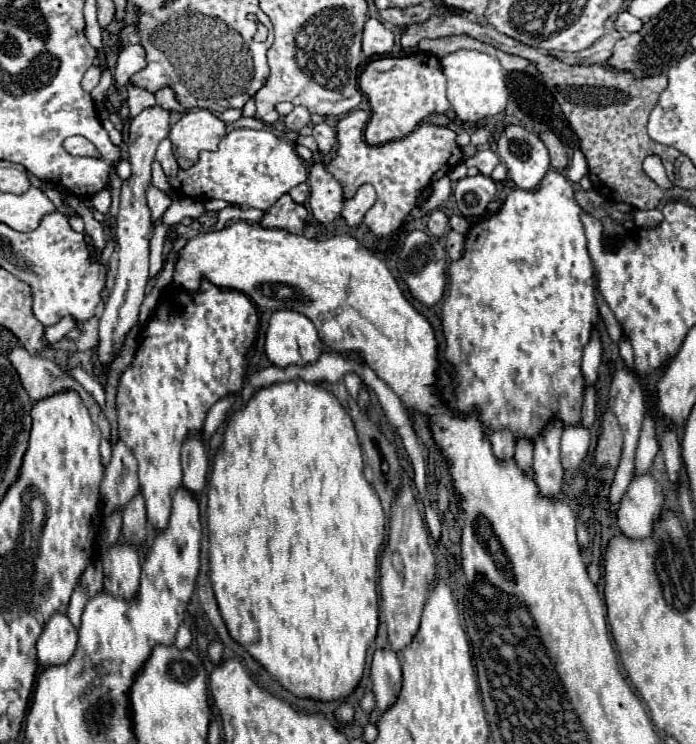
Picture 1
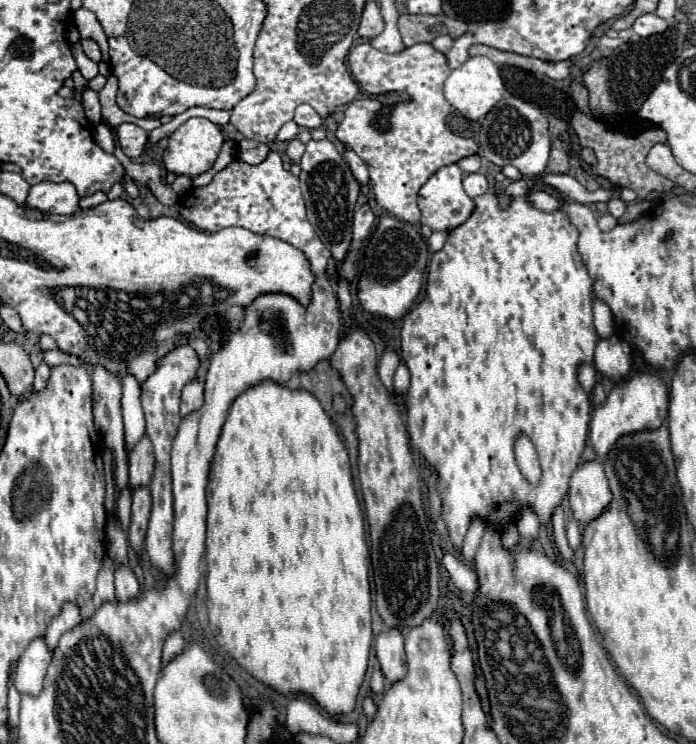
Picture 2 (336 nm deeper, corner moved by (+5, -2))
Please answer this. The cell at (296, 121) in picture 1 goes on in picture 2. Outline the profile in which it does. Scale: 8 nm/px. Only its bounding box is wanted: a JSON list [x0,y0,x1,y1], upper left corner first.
[293,104,323,130]

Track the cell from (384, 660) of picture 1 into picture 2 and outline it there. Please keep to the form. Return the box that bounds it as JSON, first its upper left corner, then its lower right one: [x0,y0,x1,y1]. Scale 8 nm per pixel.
[375,630,407,684]

